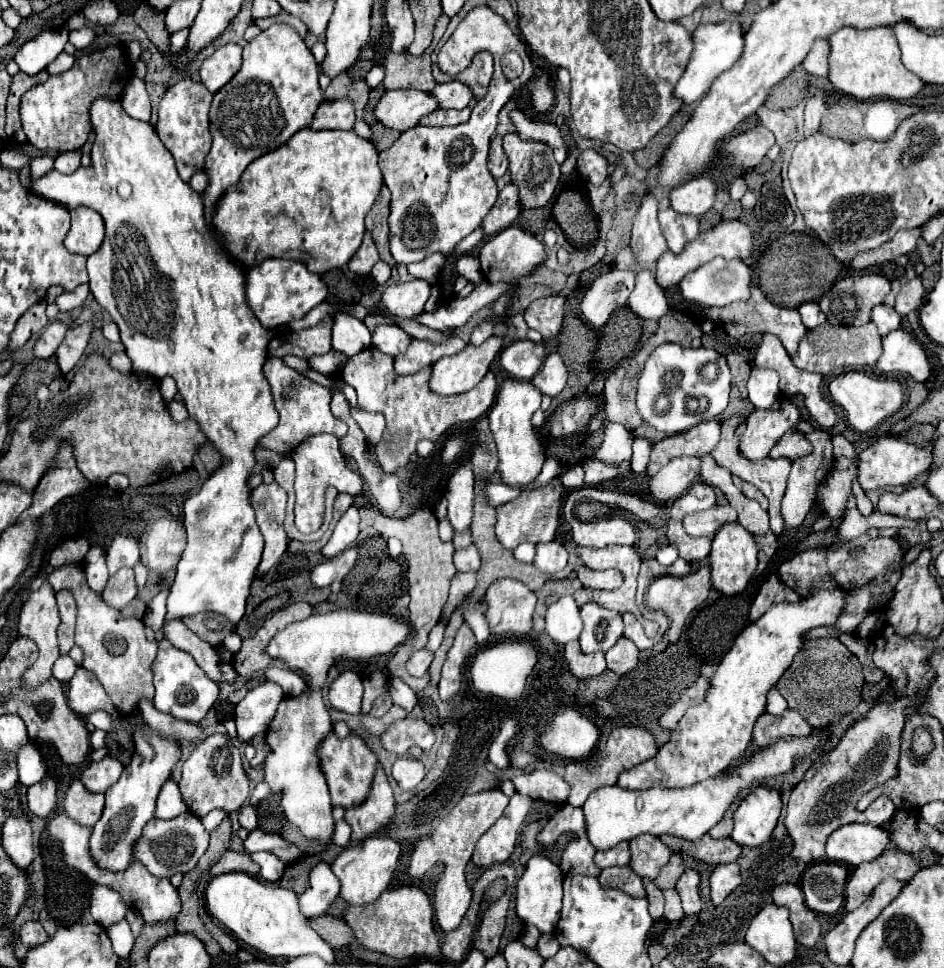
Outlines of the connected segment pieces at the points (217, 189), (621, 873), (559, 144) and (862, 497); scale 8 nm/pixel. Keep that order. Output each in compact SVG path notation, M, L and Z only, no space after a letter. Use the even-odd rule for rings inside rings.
M273 24L243 48L241 70L213 98L209 110L213 146L203 164L203 172L209 178L203 192L205 222L209 234L225 254L229 254L227 240L213 226L219 198L227 192L227 188L239 182L241 174L255 158L283 146L297 130L307 128L321 102L323 94L319 86L319 66L295 28L287 24ZM257 84L269 84L273 90L255 90ZM237 86L243 86L245 90L237 90Z
M615 866L615 868L601 870L599 884L603 888L621 890L621 892L625 892L629 896L637 896L637 898L643 898L645 896L645 888L641 884L641 878L635 876L629 866L621 866L621 868Z
M511 112L511 120L517 126L517 132L521 136L525 136L527 140L533 138L533 140L543 140L543 142L551 144L551 148L555 152L555 160L559 164L563 164L563 160L567 158L567 146L565 146L563 136L555 124L543 122L543 120L529 120L521 112Z
M858 476L855 477L855 484L852 486L852 491L856 497L857 508L863 516L869 516L873 512L873 505L858 482Z

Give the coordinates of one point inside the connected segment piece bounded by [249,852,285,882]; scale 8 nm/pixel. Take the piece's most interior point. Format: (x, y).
(271, 868)

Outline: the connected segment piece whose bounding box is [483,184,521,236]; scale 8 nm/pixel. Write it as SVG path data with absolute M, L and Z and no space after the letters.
M507 184L499 192L499 198L497 198L495 206L491 208L491 212L487 214L487 220L483 220L485 236L493 236L493 234L509 228L517 220L519 212L521 212L519 190L515 184Z

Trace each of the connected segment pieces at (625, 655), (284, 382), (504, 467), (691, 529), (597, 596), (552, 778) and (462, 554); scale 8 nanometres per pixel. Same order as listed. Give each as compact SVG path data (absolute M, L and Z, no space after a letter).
M621 636L621 640L615 642L611 650L607 650L607 668L617 674L625 674L631 668L635 668L637 660L639 660L639 648L629 638Z
M267 358L265 376L273 388L273 398L275 398L275 406L279 410L281 422L273 432L263 436L263 440L259 442L261 446L279 454L289 454L307 434L335 434L341 438L347 432L347 426L341 420L335 420L335 416L331 416L331 410L329 410L331 394L327 388L311 382L307 376L289 368L281 358Z
M507 378L507 380L503 380L503 384L497 392L497 400L489 412L491 432L495 436L497 450L499 450L497 472L501 476L501 482L505 482L509 486L531 482L541 472L541 466L545 462L543 448L531 426L531 416L535 410L539 410L539 406L541 406L541 394L537 392L537 388L531 382Z
M725 504L725 506L713 506L695 514L689 514L683 522L685 530L691 536L713 536L715 530L725 524L725 522L735 522L737 520L737 512Z
M625 578L625 586L617 588L617 590L595 590L595 588L581 588L575 592L575 602L577 606L583 606L585 602L595 602L603 608L615 610L615 612L633 612L639 614L637 604L635 604L635 588L637 584L627 584Z
M535 770L529 774L521 774L515 778L517 780L517 790L523 796L539 798L545 802L565 802L567 800L567 784L561 776L549 770Z
M471 544L465 550L455 552L455 568L457 572L475 572L479 568L481 560L479 560L479 552L477 548Z

